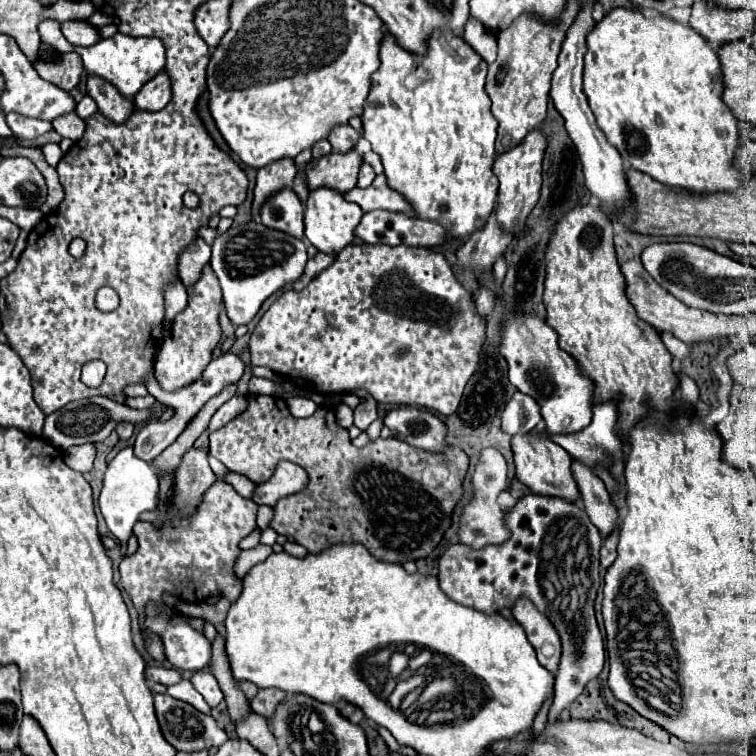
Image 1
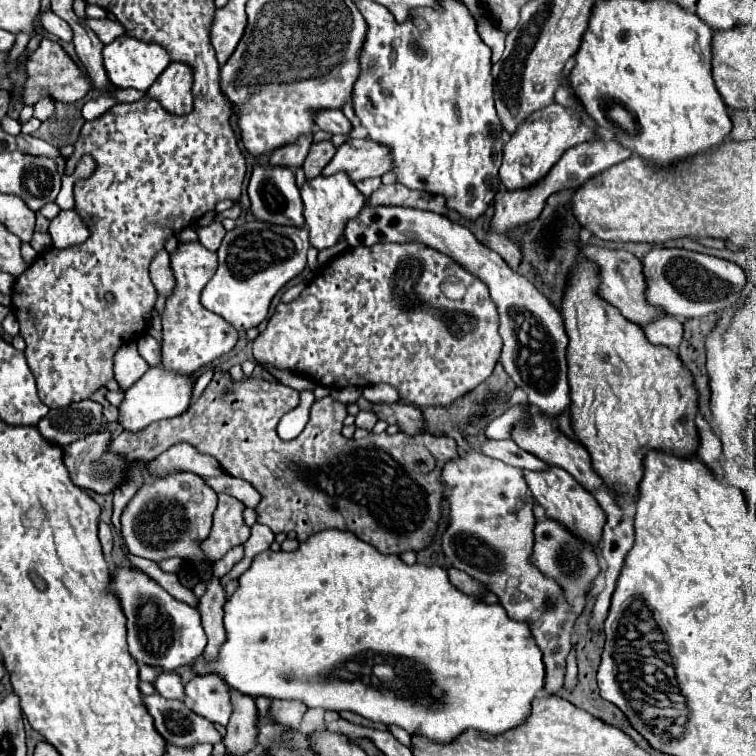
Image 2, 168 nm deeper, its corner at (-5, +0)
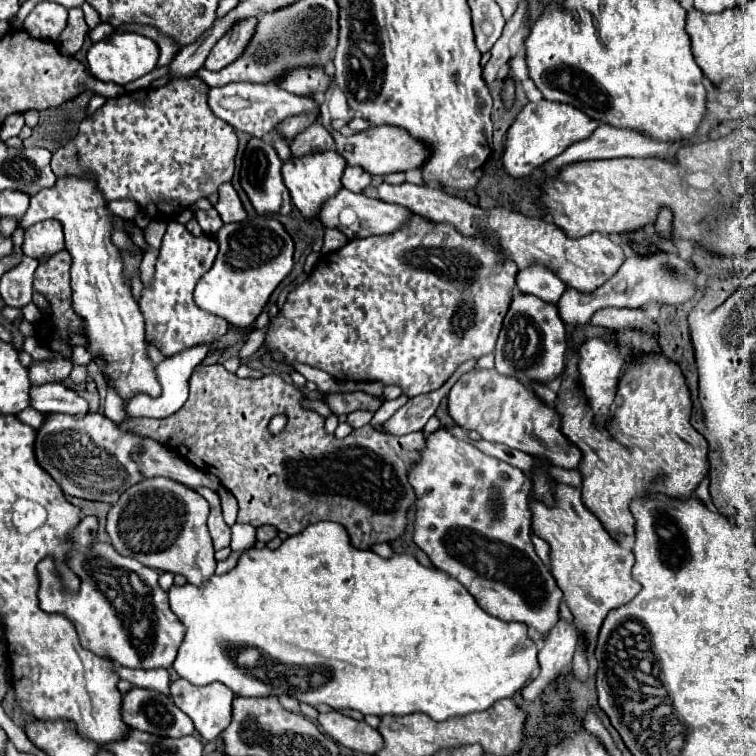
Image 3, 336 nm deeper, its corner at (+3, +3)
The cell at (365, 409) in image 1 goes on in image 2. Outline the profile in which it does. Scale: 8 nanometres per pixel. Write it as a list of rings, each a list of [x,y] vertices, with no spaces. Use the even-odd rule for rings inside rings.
[[[358,412],[358,416],[356,416],[356,426],[358,428],[372,430],[376,422],[378,422],[378,416],[374,412]]]

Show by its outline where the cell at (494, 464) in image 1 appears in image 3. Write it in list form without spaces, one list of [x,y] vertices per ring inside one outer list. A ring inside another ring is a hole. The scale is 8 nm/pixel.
[[[438,429],[426,437],[422,459],[408,471],[408,477],[418,495],[418,511],[414,523],[416,545],[432,559],[432,563],[440,571],[460,581],[476,597],[478,605],[486,613],[502,621],[526,623],[542,637],[546,637],[550,629],[560,621],[560,603],[564,595],[558,589],[550,567],[538,559],[530,541],[532,513],[528,509],[528,493],[532,489],[532,479],[518,467],[480,453],[474,445],[456,439],[444,429]]]

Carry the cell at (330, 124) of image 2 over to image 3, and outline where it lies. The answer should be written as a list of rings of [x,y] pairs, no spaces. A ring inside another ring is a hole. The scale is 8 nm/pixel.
[[[228,83],[224,87],[214,87],[208,91],[208,105],[216,117],[230,123],[234,129],[250,133],[252,137],[262,137],[280,125],[286,117],[316,113],[320,115],[320,107],[312,97],[294,95],[278,85],[258,85],[258,83]]]

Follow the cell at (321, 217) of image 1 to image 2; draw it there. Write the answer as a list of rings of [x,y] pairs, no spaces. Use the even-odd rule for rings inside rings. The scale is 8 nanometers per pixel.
[[[336,172],[332,176],[316,176],[312,180],[306,180],[300,188],[302,202],[304,202],[304,218],[306,226],[310,230],[310,244],[316,250],[324,250],[334,246],[340,236],[344,234],[344,226],[350,218],[358,216],[362,210],[366,198],[360,194],[360,190],[350,182],[350,176],[346,172]]]

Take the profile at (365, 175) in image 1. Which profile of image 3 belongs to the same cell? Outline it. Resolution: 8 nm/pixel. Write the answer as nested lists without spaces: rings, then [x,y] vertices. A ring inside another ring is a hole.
[[[346,167],[342,175],[342,185],[352,193],[362,193],[372,181],[372,175],[368,171],[362,171],[362,167]]]

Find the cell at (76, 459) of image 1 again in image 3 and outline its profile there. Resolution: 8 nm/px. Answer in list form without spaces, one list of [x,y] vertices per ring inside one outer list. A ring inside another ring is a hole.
[[[198,365],[196,369],[194,369],[194,375],[190,377],[190,397],[188,397],[188,401],[178,409],[178,413],[174,413],[174,415],[170,415],[170,417],[164,417],[164,419],[124,419],[122,423],[120,423],[120,429],[122,431],[128,431],[128,433],[136,433],[136,435],[142,435],[142,437],[150,437],[150,439],[154,439],[154,441],[158,441],[158,443],[162,443],[162,445],[166,445],[166,447],[172,447],[174,451],[178,451],[184,459],[188,459],[190,463],[194,463],[196,467],[200,467],[202,471],[206,471],[206,473],[212,473],[212,475],[218,475],[220,477],[220,481],[222,481],[222,485],[230,491],[238,502],[238,523],[250,523],[250,525],[256,525],[256,527],[260,527],[260,525],[272,525],[272,527],[276,527],[278,531],[282,531],[282,533],[286,533],[286,535],[296,535],[296,533],[300,533],[304,527],[308,527],[308,525],[312,525],[312,523],[318,523],[318,521],[336,521],[336,523],[340,523],[340,525],[344,525],[344,529],[348,531],[348,535],[350,535],[350,541],[352,541],[352,545],[354,547],[358,547],[358,549],[370,549],[372,545],[376,545],[376,543],[384,543],[384,541],[394,541],[394,539],[400,539],[402,535],[404,535],[404,529],[406,529],[406,513],[408,513],[408,509],[416,503],[416,493],[414,493],[414,489],[412,489],[412,485],[408,483],[408,471],[412,469],[412,465],[416,463],[416,461],[420,461],[420,453],[422,453],[422,449],[426,447],[426,437],[424,437],[424,433],[422,431],[418,431],[418,433],[408,433],[408,435],[402,435],[402,437],[398,437],[398,435],[390,435],[390,433],[380,433],[380,431],[376,431],[374,427],[370,427],[370,425],[364,425],[364,427],[360,427],[360,429],[354,429],[346,439],[338,439],[338,437],[334,437],[334,435],[330,435],[330,433],[326,433],[326,429],[324,429],[324,417],[322,415],[318,415],[316,411],[312,411],[312,409],[306,409],[304,405],[302,405],[302,401],[304,401],[306,397],[304,397],[304,393],[300,391],[300,389],[296,389],[294,385],[290,385],[290,383],[286,383],[280,375],[276,375],[276,373],[270,373],[270,375],[264,375],[264,377],[260,377],[260,379],[254,379],[254,377],[246,377],[246,379],[240,379],[236,373],[230,373],[230,371],[226,371],[222,365]],[[280,413],[284,413],[284,415],[288,415],[288,425],[286,425],[286,431],[282,431],[280,435],[270,435],[270,431],[268,431],[268,423],[270,423],[270,419],[274,417],[274,415],[280,415]],[[295,487],[330,487],[330,495],[322,495],[322,499],[312,499],[311,495],[308,494],[303,489],[298,489]]]

